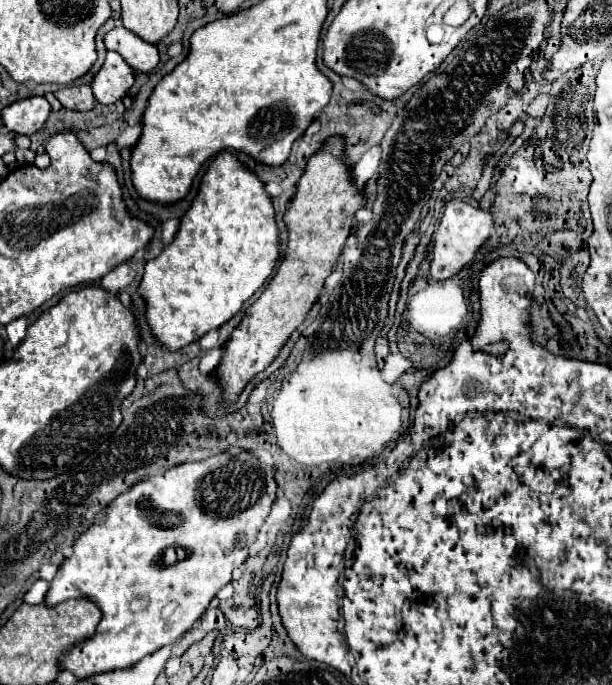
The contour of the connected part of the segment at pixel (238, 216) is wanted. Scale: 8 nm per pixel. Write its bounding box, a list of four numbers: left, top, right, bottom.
[140,151,280,351]

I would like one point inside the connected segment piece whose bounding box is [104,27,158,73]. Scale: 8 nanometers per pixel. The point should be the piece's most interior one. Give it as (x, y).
(141, 56)

